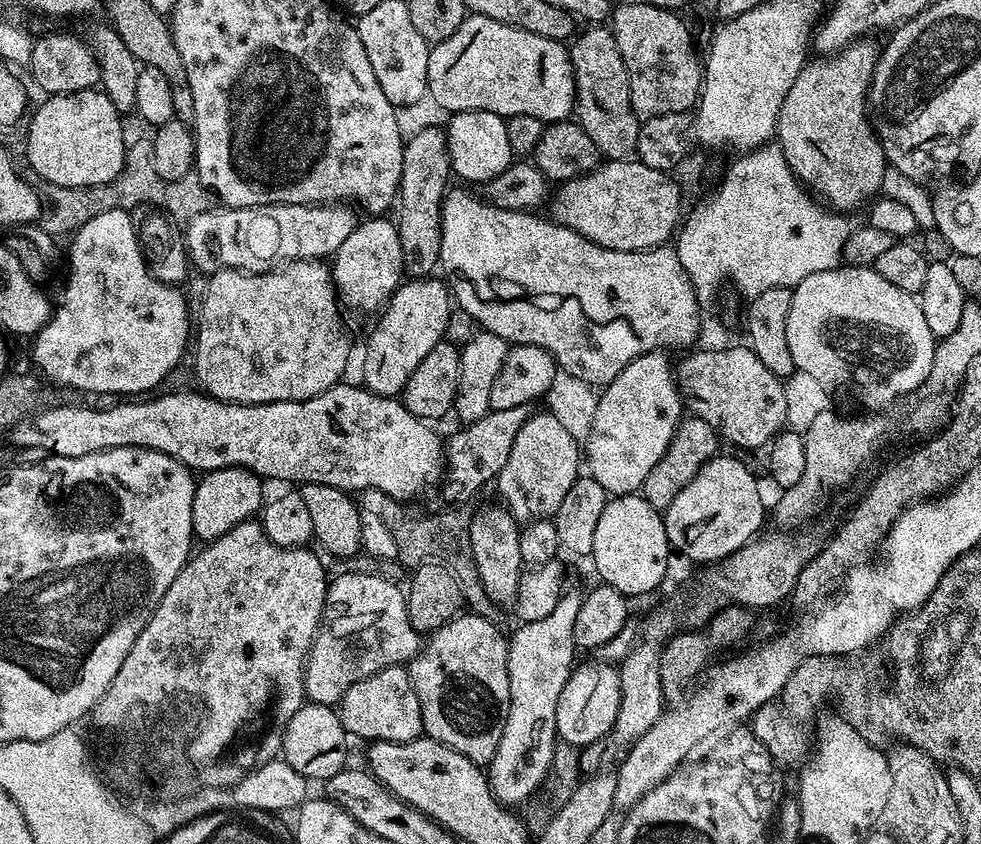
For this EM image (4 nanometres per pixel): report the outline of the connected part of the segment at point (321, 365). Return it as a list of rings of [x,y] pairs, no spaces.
[[[294,260],[283,265],[281,272],[271,272],[265,270],[262,272],[241,272],[239,268],[220,268],[208,276],[209,289],[206,290],[205,306],[202,308],[202,316],[200,323],[194,328],[194,348],[196,344],[196,376],[200,379],[199,387],[203,389],[207,395],[213,396],[215,400],[225,400],[227,404],[269,404],[270,402],[286,402],[287,400],[309,400],[318,394],[322,394],[326,390],[330,390],[335,384],[341,383],[344,371],[348,368],[348,336],[344,332],[336,332],[336,304],[338,305],[338,297],[336,289],[332,282],[332,273],[327,263],[318,260]]]

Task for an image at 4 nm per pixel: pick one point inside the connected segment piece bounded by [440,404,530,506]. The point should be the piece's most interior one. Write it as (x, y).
(474, 457)

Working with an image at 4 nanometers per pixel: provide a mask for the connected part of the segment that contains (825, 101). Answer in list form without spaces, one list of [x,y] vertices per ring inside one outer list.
[[[864,38],[857,43],[851,44],[850,47],[835,53],[835,55],[828,54],[823,58],[816,58],[820,60],[815,60],[815,58],[809,59],[805,63],[804,69],[798,74],[798,78],[794,78],[794,86],[790,86],[790,94],[786,94],[786,102],[782,102],[780,113],[778,114],[778,122],[776,123],[775,139],[778,141],[781,150],[784,151],[788,169],[800,179],[800,183],[808,189],[809,193],[815,194],[821,201],[828,200],[824,201],[827,207],[841,214],[852,214],[855,208],[862,207],[861,209],[863,209],[880,192],[880,183],[884,177],[884,172],[890,167],[888,161],[884,158],[884,151],[880,145],[879,138],[876,136],[876,132],[872,128],[872,121],[870,119],[868,88],[872,84],[872,75],[876,69],[878,59],[878,48],[875,48],[872,43],[871,39]]]

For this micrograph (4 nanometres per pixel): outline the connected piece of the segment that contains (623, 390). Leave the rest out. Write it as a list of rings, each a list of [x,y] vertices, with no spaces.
[[[663,351],[647,352],[635,356],[610,383],[603,385],[594,410],[593,426],[586,439],[586,468],[604,491],[612,496],[627,496],[641,491],[646,474],[658,466],[674,438],[682,419],[682,401],[676,388],[673,361],[668,361]]]

